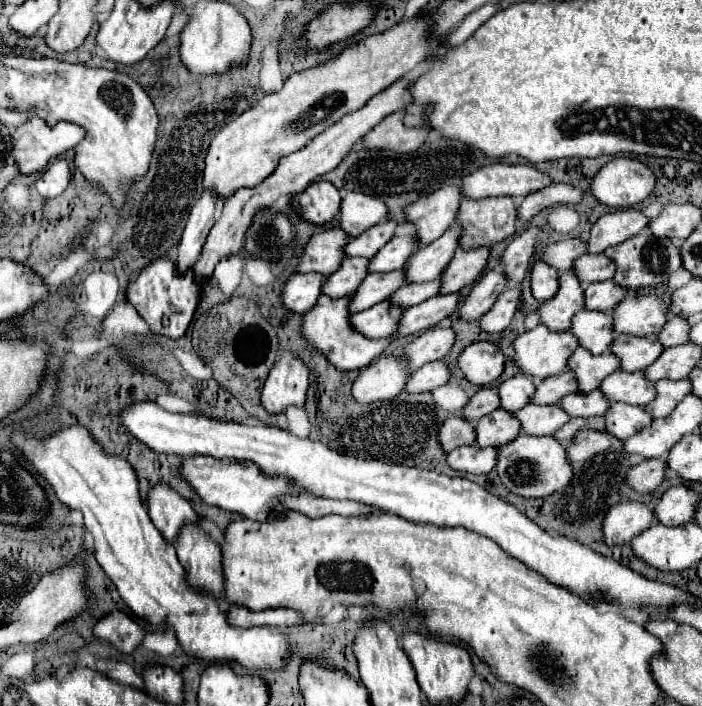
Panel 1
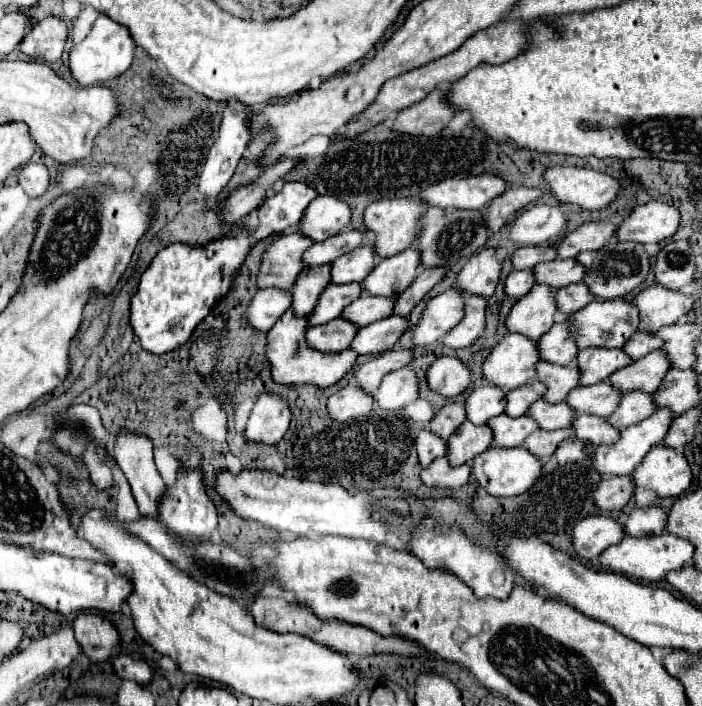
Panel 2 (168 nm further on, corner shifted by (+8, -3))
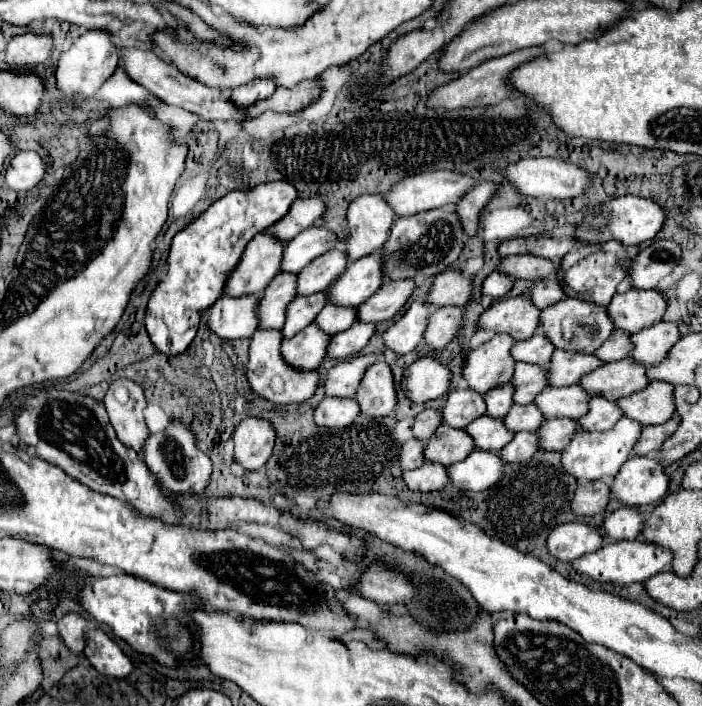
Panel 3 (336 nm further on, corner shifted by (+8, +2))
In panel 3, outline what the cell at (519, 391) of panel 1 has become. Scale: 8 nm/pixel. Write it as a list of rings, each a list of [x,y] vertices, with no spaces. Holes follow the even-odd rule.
[[[460,387],[448,393],[448,399],[442,405],[442,421],[448,427],[464,429],[464,425],[472,423],[476,417],[484,415],[484,397],[468,387]]]

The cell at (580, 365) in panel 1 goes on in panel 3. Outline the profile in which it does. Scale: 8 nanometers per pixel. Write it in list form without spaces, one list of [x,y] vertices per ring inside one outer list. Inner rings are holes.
[[[516,363],[512,387],[514,387],[514,403],[528,405],[532,403],[536,393],[540,393],[540,389],[548,387],[548,371],[538,365]]]

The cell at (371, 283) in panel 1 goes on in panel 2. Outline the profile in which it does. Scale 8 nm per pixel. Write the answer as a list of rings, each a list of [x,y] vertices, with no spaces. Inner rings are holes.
[[[360,282],[328,286],[310,314],[310,326],[318,326],[318,324],[338,318],[348,304],[352,304],[356,298],[362,296],[362,292],[364,288],[360,286]]]

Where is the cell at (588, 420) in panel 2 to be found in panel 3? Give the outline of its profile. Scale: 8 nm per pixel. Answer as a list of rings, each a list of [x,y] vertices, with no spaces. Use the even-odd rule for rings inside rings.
[[[546,419],[536,431],[538,447],[542,451],[562,451],[576,429],[578,425],[574,419]]]

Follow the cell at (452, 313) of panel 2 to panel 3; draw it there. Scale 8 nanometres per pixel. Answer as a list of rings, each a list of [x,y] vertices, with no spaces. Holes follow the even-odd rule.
[[[412,303],[406,313],[382,333],[386,349],[394,351],[396,355],[406,355],[414,351],[414,347],[422,341],[424,327],[430,315],[430,307],[424,303]]]

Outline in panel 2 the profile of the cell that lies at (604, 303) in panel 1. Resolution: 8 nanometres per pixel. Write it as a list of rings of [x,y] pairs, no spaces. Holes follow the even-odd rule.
[[[570,284],[566,288],[556,290],[556,302],[558,302],[558,310],[568,316],[568,314],[576,314],[576,310],[582,310],[588,302],[594,302],[596,298],[592,298],[592,294],[588,294],[588,286],[580,284]]]

